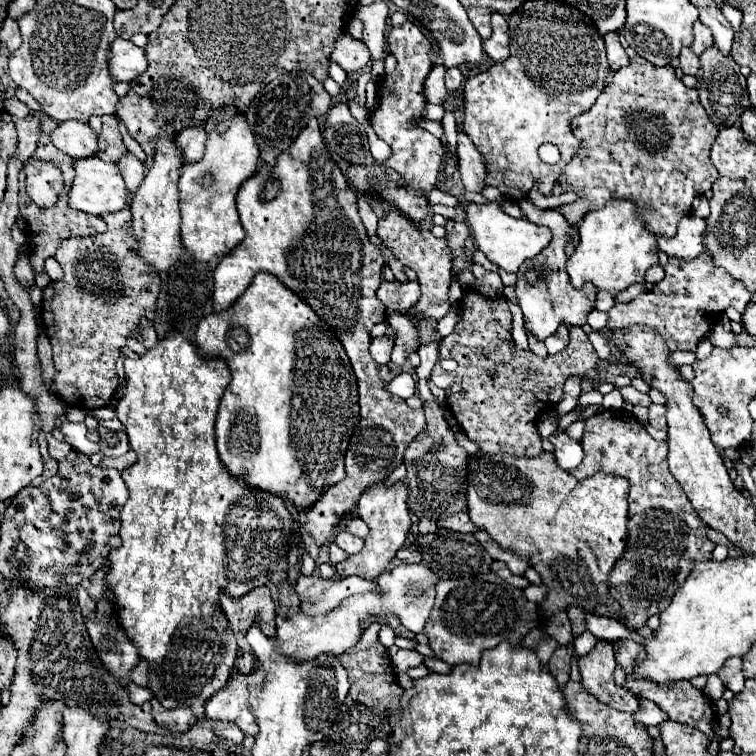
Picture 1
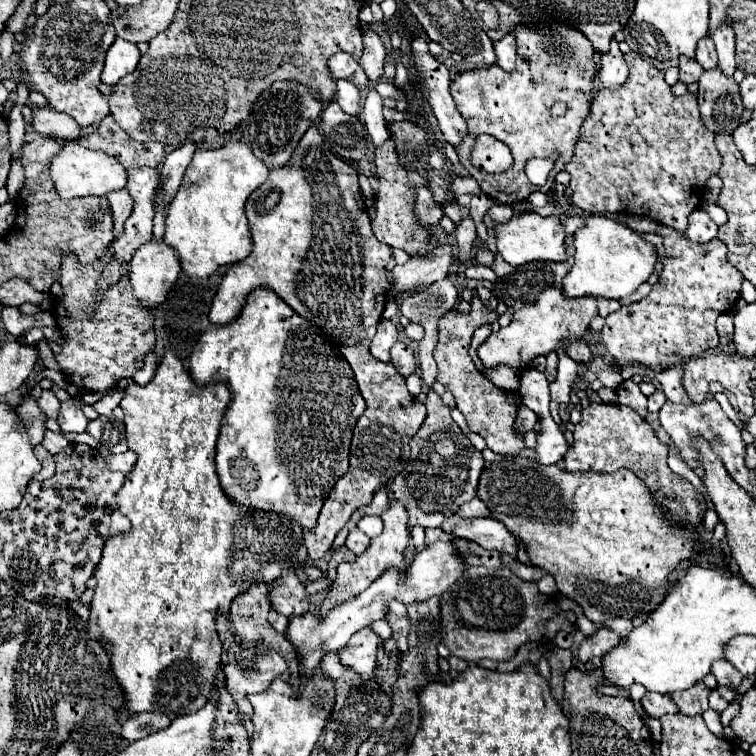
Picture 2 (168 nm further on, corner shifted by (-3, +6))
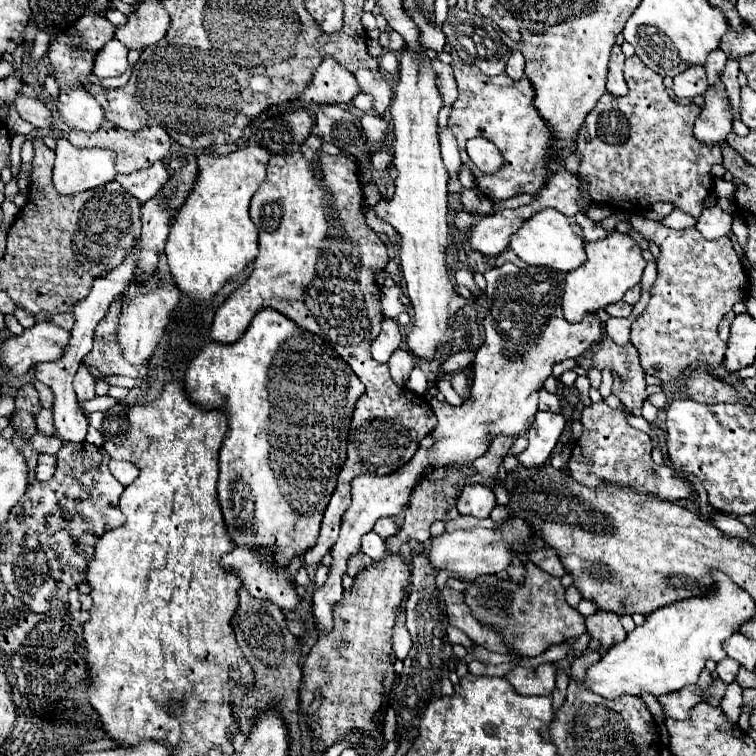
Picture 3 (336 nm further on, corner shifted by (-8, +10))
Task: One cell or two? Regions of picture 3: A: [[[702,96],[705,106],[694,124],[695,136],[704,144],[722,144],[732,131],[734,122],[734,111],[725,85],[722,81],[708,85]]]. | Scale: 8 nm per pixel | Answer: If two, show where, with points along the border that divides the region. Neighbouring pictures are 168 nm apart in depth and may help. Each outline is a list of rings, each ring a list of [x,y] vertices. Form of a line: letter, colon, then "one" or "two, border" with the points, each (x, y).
A: one

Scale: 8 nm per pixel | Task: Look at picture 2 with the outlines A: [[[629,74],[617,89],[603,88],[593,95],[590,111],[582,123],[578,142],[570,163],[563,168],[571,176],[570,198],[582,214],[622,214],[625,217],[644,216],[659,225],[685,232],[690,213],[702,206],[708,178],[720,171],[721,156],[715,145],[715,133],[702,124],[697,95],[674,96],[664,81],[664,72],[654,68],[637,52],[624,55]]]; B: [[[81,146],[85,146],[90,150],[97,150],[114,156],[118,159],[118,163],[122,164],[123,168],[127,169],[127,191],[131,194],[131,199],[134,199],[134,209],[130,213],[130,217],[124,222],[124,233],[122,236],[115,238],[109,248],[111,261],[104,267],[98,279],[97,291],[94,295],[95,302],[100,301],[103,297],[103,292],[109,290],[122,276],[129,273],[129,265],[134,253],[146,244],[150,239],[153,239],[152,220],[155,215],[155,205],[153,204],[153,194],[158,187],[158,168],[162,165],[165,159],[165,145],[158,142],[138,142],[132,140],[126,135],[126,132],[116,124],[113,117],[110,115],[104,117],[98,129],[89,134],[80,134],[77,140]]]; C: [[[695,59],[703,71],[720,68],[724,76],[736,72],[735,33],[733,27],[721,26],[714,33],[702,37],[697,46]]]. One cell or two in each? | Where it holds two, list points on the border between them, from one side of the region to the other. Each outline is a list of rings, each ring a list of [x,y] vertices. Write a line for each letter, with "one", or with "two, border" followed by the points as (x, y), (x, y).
A: one
B: two, border (127, 169), (147, 166), (157, 169)
C: two, border (709, 35), (716, 50), (717, 66)

